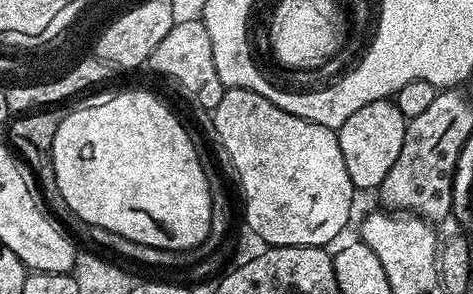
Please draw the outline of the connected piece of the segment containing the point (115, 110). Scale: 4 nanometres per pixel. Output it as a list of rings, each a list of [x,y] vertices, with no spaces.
[[[127,89],[100,105],[87,105],[84,109],[75,109],[68,117],[64,116],[57,127],[57,135],[53,135],[53,167],[57,175],[57,187],[69,206],[82,221],[90,225],[105,227],[105,231],[113,231],[125,239],[133,239],[133,243],[145,243],[158,249],[196,249],[209,235],[211,230],[211,196],[209,195],[208,170],[203,170],[199,162],[199,153],[187,134],[187,129],[171,114],[171,109],[163,101],[158,101],[151,93],[143,89]]]

